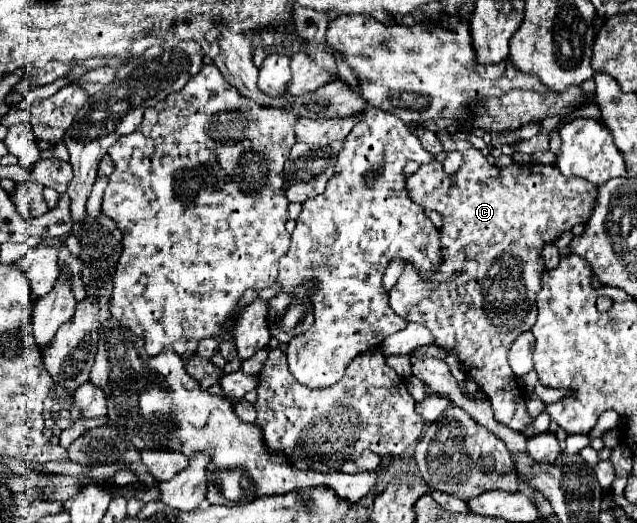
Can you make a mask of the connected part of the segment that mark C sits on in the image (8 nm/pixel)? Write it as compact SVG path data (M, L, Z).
M460 139L460 151L464 155L464 163L456 175L444 175L442 163L432 161L428 165L420 165L410 177L406 177L408 197L422 209L434 209L444 217L444 225L440 229L444 261L428 279L420 277L416 267L406 265L398 283L390 289L390 307L402 319L424 325L432 333L436 347L458 357L468 379L474 381L492 401L496 421L522 433L532 425L534 417L526 411L526 395L508 365L508 349L518 335L530 331L534 325L536 291L540 289L540 275L544 271L544 245L570 231L574 225L590 219L596 201L596 185L584 179L564 179L564 175L556 171L556 165L490 165L486 157L464 139Z

